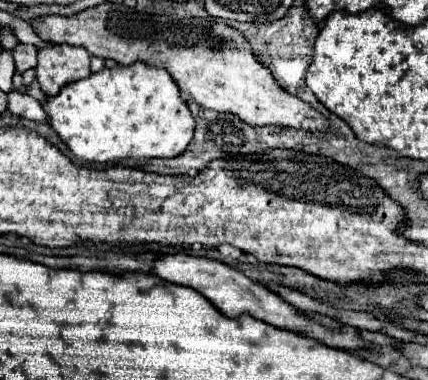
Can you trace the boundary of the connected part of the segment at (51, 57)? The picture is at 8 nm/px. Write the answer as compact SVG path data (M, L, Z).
M55 44L45 46L37 54L37 82L47 96L57 96L65 84L81 80L91 74L91 56L81 46Z

